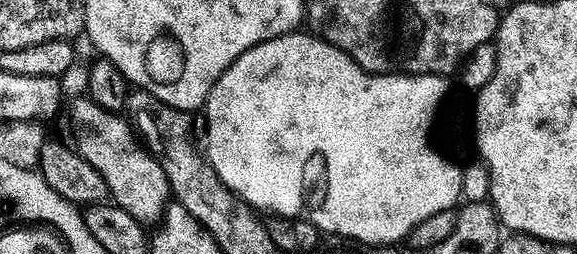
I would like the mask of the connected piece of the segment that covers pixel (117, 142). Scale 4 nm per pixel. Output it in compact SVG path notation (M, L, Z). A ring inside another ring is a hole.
M87 96L74 99L69 106L67 103L66 114L67 110L74 149L82 156L82 160L86 160L86 164L98 168L98 176L106 180L111 201L130 212L130 216L134 216L141 224L157 223L170 201L166 172L160 161L138 141L129 119L117 111L102 108Z

